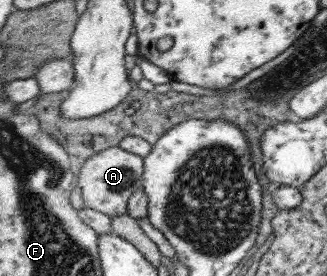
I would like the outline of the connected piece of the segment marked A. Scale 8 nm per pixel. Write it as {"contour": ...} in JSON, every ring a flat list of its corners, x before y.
{"contour":[[114,146,94,152,84,160,75,175,74,184,79,189,84,208,92,208,111,218,116,214,126,214,129,194,141,187,141,179,142,158]]}

